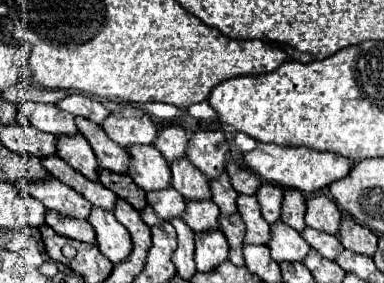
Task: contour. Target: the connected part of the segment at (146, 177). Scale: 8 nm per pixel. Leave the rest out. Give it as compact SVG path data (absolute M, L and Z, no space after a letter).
M133 146L129 154L133 158L129 176L137 186L145 192L171 188L171 168L155 146Z

